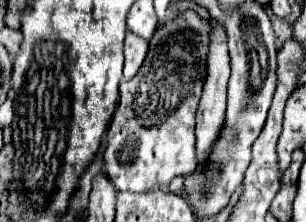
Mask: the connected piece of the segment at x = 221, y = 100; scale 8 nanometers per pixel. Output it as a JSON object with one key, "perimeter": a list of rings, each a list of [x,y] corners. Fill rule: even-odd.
{"perimeter":[[[209,22],[209,52],[207,52],[207,78],[201,94],[201,102],[197,108],[197,158],[199,168],[205,164],[203,156],[207,156],[207,148],[211,148],[215,136],[219,136],[219,128],[223,128],[223,112],[227,106],[227,84],[231,73],[229,50],[227,50],[227,32],[221,22]]]}

